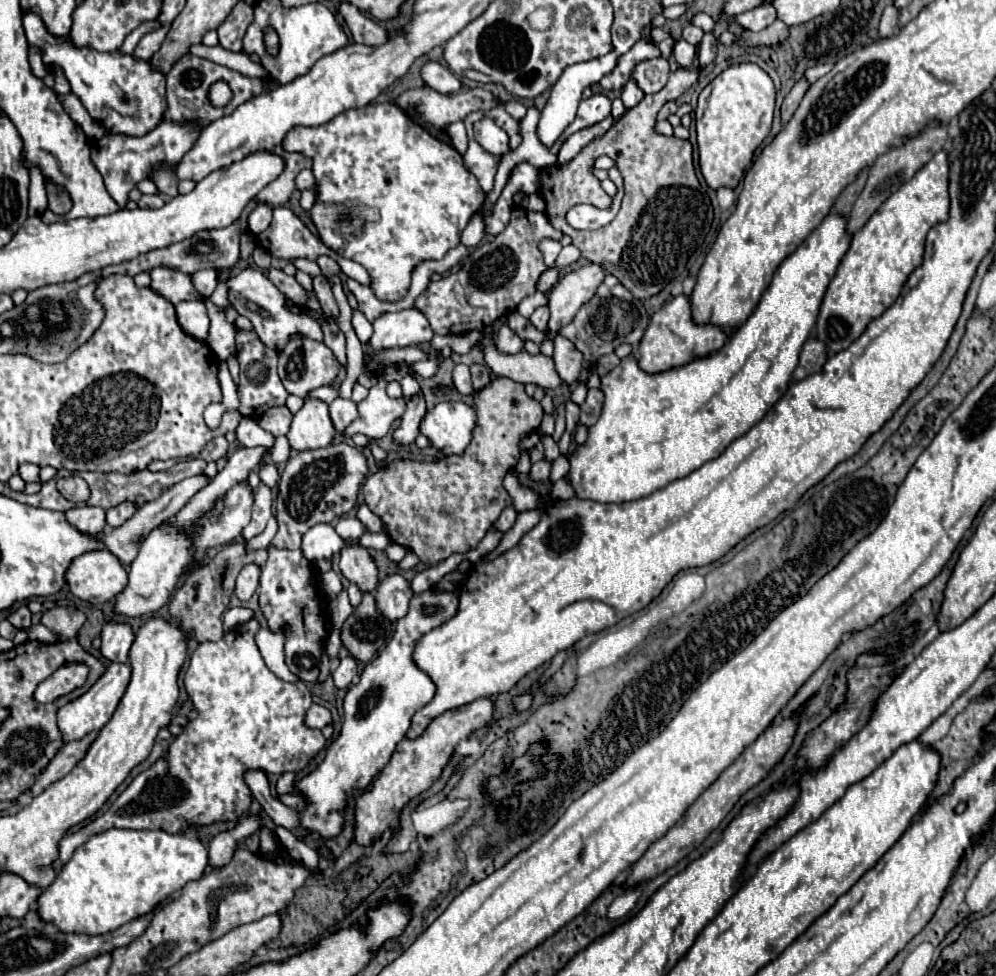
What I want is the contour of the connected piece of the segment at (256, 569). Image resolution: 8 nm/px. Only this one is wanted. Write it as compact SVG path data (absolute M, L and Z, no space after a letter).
M256 564L242 566L242 570L236 578L236 596L240 600L248 600L258 588L258 578L260 578L260 566L256 566Z

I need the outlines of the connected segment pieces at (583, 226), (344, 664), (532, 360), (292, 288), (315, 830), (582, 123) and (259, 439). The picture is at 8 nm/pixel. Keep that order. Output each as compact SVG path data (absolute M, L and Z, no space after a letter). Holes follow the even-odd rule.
M610 168L610 180L618 188L618 192L612 196L612 206L605 210L589 204L575 205L566 214L566 220L570 226L579 230L595 230L610 224L610 220L614 220L614 216L618 214L622 196L624 196L622 176L618 168Z
M346 656L340 660L340 666L332 672L332 678L334 678L334 684L338 688L348 688L354 680L354 676L358 674L358 664L352 656Z
M482 338L482 350L486 354L486 364L496 376L506 376L522 384L538 384L544 390L558 388L560 376L554 372L554 362L548 356L530 356L526 350L506 356L494 348L494 338Z
M256 248L256 252L254 252L254 262L256 262L256 266L268 270L266 276L270 278L270 282L272 282L290 302L294 302L294 304L298 304L298 306L302 306L302 304L306 302L306 292L304 292L304 288L296 282L296 278L294 278L294 276L286 276L282 270L276 270L276 268L268 266L268 258L266 258L262 252L258 252L258 248Z
M426 590L422 594L414 594L410 600L410 612L396 622L392 640L376 660L366 664L358 684L348 688L344 698L344 724L340 736L330 744L322 764L306 778L302 778L294 788L294 792L302 792L308 800L308 808L300 812L302 826L310 830L308 840L332 838L342 830L346 798L354 792L354 788L364 790L370 786L374 776L390 762L396 744L406 736L414 712L434 698L436 684L416 666L412 658L414 646L426 632L442 626L456 612L458 592ZM422 604L436 604L442 610L434 616L424 616Z
M594 94L592 98L582 100L580 108L578 108L578 114L576 114L576 120L562 132L562 136L556 140L554 148L550 148L550 150L554 154L558 154L560 146L566 142L568 136L572 136L574 132L578 132L578 130L582 130L586 126L592 126L592 124L604 120L608 114L610 114L610 100L604 94Z
M242 418L238 428L236 428L236 438L242 446L264 446L272 448L274 446L274 436L258 426L256 420Z

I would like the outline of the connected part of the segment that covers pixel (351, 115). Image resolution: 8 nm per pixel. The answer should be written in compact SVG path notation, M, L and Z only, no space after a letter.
M394 102L368 104L360 110L346 110L316 128L292 128L284 140L284 148L290 152L302 152L314 162L312 172L318 186L318 200L310 210L310 218L320 238L326 240L330 234L342 236L344 244L332 248L344 258L354 260L366 268L370 274L370 288L374 290L376 298L384 302L396 302L406 296L410 274L420 262L440 260L450 248L456 248L470 216L476 214L476 210L480 210L486 200L486 192L480 188L476 176L466 170L462 156L452 146L434 138L426 128L416 124L404 110L394 106Z

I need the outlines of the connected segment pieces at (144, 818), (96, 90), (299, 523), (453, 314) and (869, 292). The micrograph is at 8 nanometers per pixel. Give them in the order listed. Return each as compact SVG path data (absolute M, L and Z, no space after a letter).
M252 618L246 624L240 624L224 634L218 642L202 642L192 658L190 666L184 676L186 692L198 710L196 720L188 722L180 736L174 738L170 744L168 758L152 764L148 770L138 774L130 786L114 800L114 804L96 820L82 826L74 834L66 834L58 842L58 858L54 860L54 870L62 868L74 854L78 846L82 846L90 836L106 832L110 828L132 828L132 830L164 830L170 834L182 832L184 826L206 826L218 820L238 820L242 814L248 812L252 796L242 780L242 772L246 768L284 774L284 772L300 772L314 760L320 750L326 746L326 738L320 730L308 728L304 724L304 714L312 704L312 694L306 684L300 682L284 682L274 676L254 642L254 634L258 632L260 624Z
M24 12L22 16L26 40L30 46L40 48L42 62L58 64L66 72L66 78L74 90L74 94L82 100L88 114L104 126L110 134L128 134L128 136L144 136L150 128L156 128L166 110L166 78L152 70L152 66L144 60L134 60L132 56L124 56L120 52L100 54L92 48L76 48L66 40L54 40L42 28L42 20L32 12Z
M334 442L320 450L306 450L290 456L280 476L276 494L278 532L272 540L278 548L300 548L302 536L316 524L332 522L358 504L358 490L368 474L366 456L348 442Z
M522 206L512 210L512 220L504 232L496 236L496 242L476 248L468 262L456 274L430 282L428 288L416 298L414 308L418 308L432 324L434 334L458 334L470 328L484 328L496 318L510 314L522 298L534 294L538 276L546 270L538 242L548 238L556 228L548 222L542 212L530 212Z
M940 150L902 188L884 200L860 232L854 234L820 306L814 336L826 342L830 356L848 348L884 310L888 310L908 276L924 260L924 242L932 226L948 220L948 150Z

